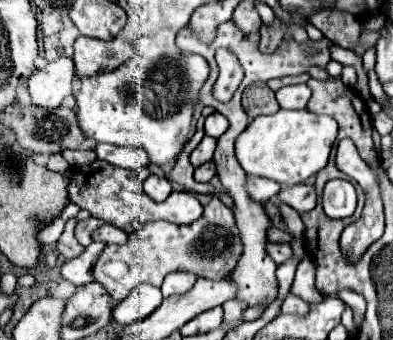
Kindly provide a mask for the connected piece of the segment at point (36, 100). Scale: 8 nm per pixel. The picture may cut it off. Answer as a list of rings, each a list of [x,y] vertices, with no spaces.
[[[60,57],[38,69],[28,79],[28,93],[32,105],[42,109],[56,109],[64,97],[72,95],[74,65],[70,57]]]

